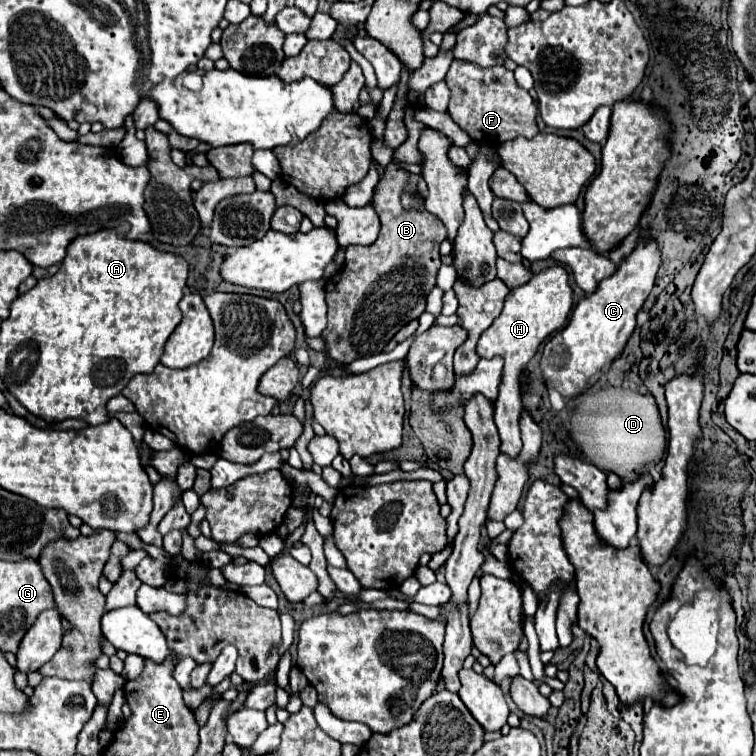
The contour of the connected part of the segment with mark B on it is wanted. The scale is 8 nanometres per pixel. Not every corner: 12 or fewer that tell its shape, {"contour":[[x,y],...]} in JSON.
{"contour":[[394,162],[378,240],[326,280],[324,352],[384,352],[426,310],[446,226],[404,210]]}

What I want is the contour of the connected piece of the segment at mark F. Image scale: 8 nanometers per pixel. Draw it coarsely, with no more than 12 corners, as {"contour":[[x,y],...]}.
{"contour":[[454,60],[448,114],[474,142],[538,134],[534,100],[504,66]]}

